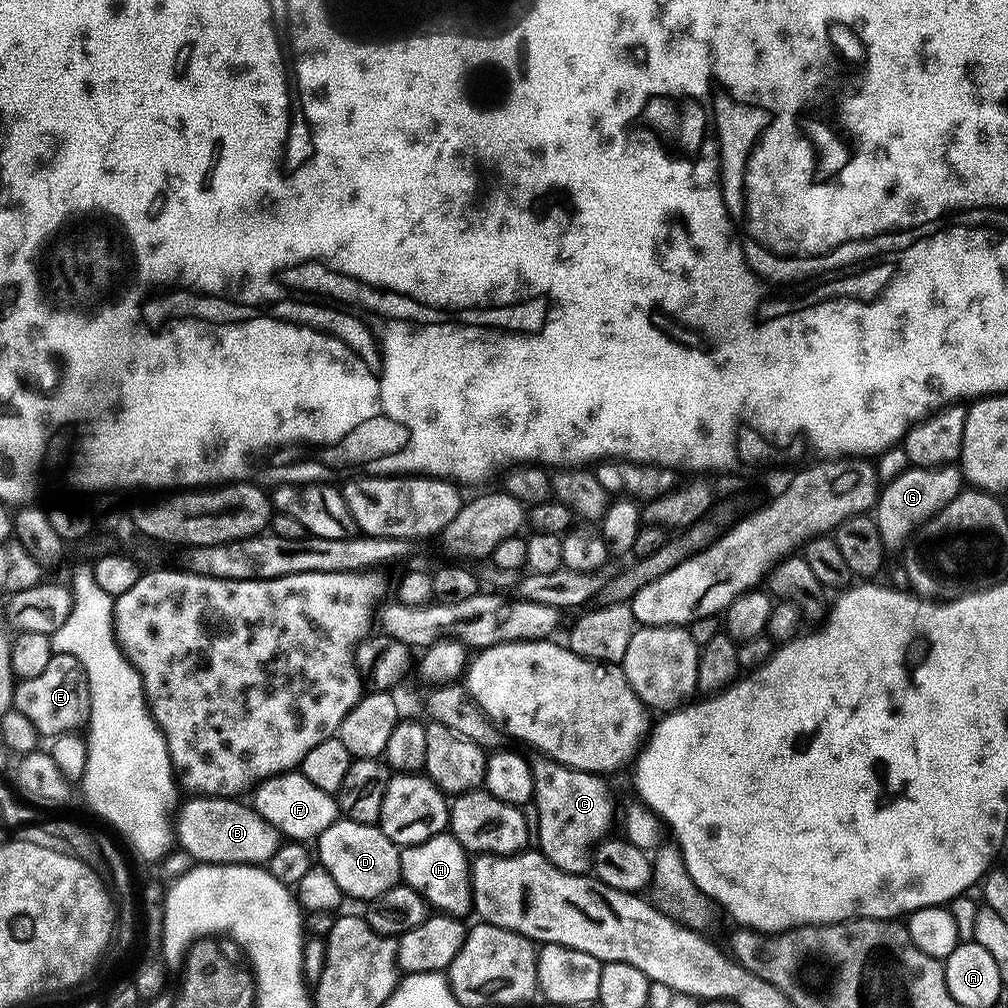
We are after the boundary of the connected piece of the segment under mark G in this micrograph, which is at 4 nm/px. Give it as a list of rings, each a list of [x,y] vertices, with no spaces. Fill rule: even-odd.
[[[943,464],[937,468],[910,466],[902,474],[887,481],[879,489],[874,507],[874,519],[878,526],[878,534],[882,534],[885,549],[899,549],[921,524],[930,517],[937,516],[950,502],[954,502],[954,498],[958,498],[958,494],[965,491],[965,488],[964,474],[956,464]]]

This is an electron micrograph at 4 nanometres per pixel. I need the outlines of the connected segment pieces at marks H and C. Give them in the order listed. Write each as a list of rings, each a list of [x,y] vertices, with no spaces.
[[[447,831],[438,833],[426,842],[409,844],[400,849],[400,874],[403,883],[409,884],[437,913],[445,916],[467,917],[472,907],[472,880],[470,856],[464,847]]]
[[[540,754],[531,761],[534,778],[534,803],[538,810],[535,843],[538,851],[558,870],[584,874],[590,868],[590,849],[605,839],[612,828],[612,796],[595,772],[568,768]]]

